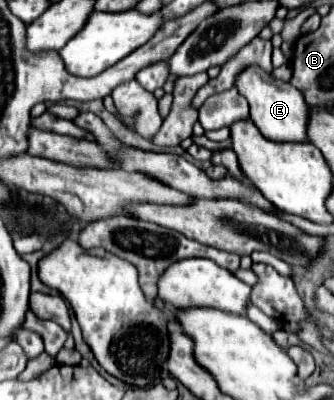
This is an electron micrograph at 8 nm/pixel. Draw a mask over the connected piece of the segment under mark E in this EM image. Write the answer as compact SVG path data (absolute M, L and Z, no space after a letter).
M253 65L243 69L235 81L237 91L249 103L249 119L257 125L257 129L271 141L307 141L307 117L309 107L301 101L301 93L285 81L275 79L271 73Z

